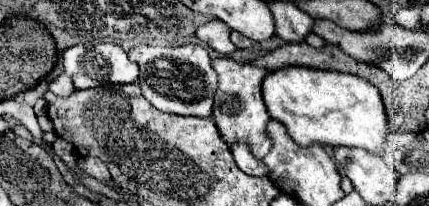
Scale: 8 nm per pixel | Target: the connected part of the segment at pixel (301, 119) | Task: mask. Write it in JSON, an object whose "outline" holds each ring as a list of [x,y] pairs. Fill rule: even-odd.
{"outline":[[[286,66],[286,70],[274,70],[266,74],[262,96],[266,98],[270,116],[282,122],[292,140],[300,146],[352,146],[374,154],[384,154],[384,142],[388,136],[388,116],[384,102],[378,90],[356,74],[332,70],[324,72],[308,66]]]}

